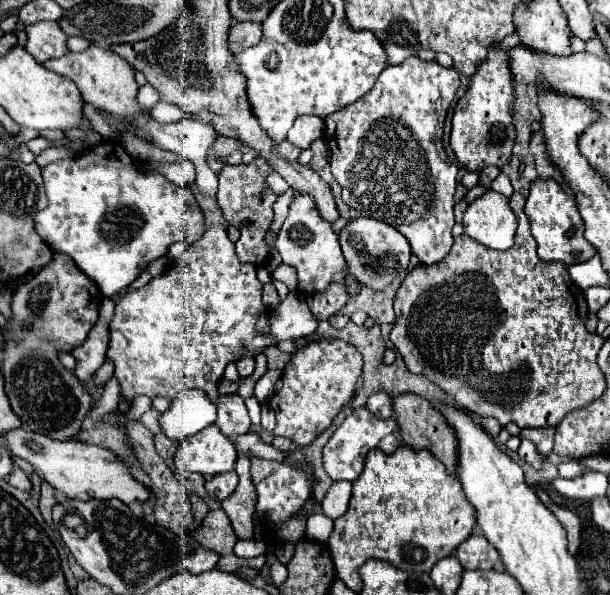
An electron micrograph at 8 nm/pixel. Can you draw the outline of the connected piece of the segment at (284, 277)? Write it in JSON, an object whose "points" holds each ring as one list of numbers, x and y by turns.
{"points":[[280,264,280,266,272,272,272,276,274,276,276,280,284,282,284,284,288,286,288,290,290,290,290,292,292,292,292,290,296,290,296,270,294,270,292,266]]}

